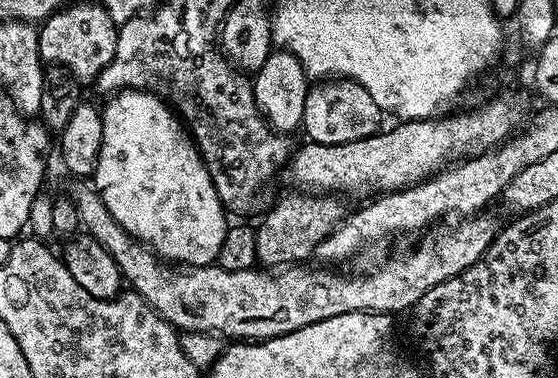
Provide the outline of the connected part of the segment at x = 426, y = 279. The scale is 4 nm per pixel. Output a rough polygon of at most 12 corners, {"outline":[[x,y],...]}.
{"outline":[[89,184],[78,220],[178,331],[264,340],[408,311],[487,252],[469,216],[348,278],[313,264],[231,272],[159,260]]}

